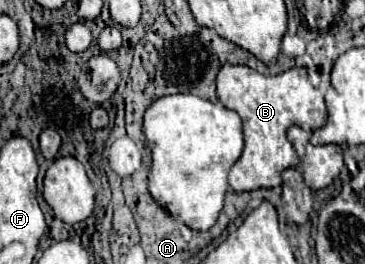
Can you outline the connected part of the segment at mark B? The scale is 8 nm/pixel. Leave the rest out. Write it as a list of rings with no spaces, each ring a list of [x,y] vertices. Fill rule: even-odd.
[[[225,64],[217,74],[217,96],[227,108],[235,110],[243,120],[245,148],[243,148],[243,154],[239,156],[239,160],[229,170],[229,186],[235,192],[281,186],[281,172],[287,170],[287,168],[295,168],[299,164],[299,156],[287,140],[287,128],[289,126],[299,126],[303,130],[317,130],[327,120],[327,108],[325,108],[323,92],[309,82],[307,68],[291,68],[291,70],[287,70],[283,74],[277,74],[277,76],[263,76],[263,74],[259,74],[257,70],[253,70],[249,66]]]

